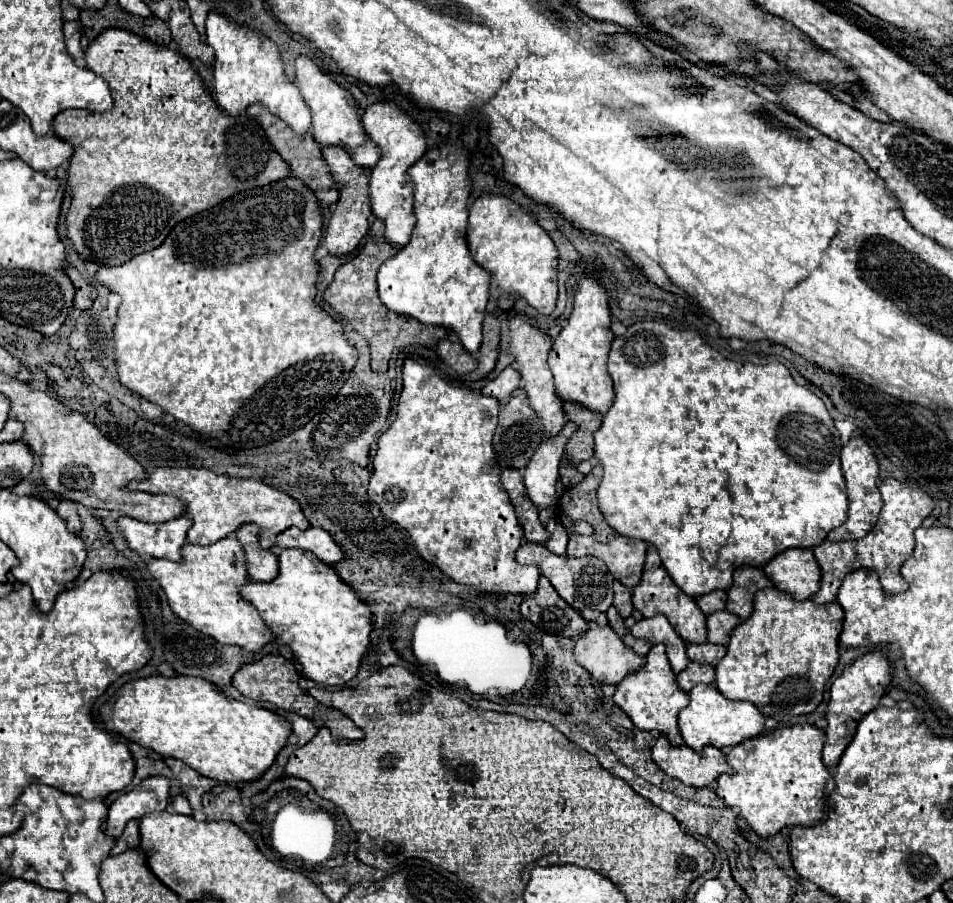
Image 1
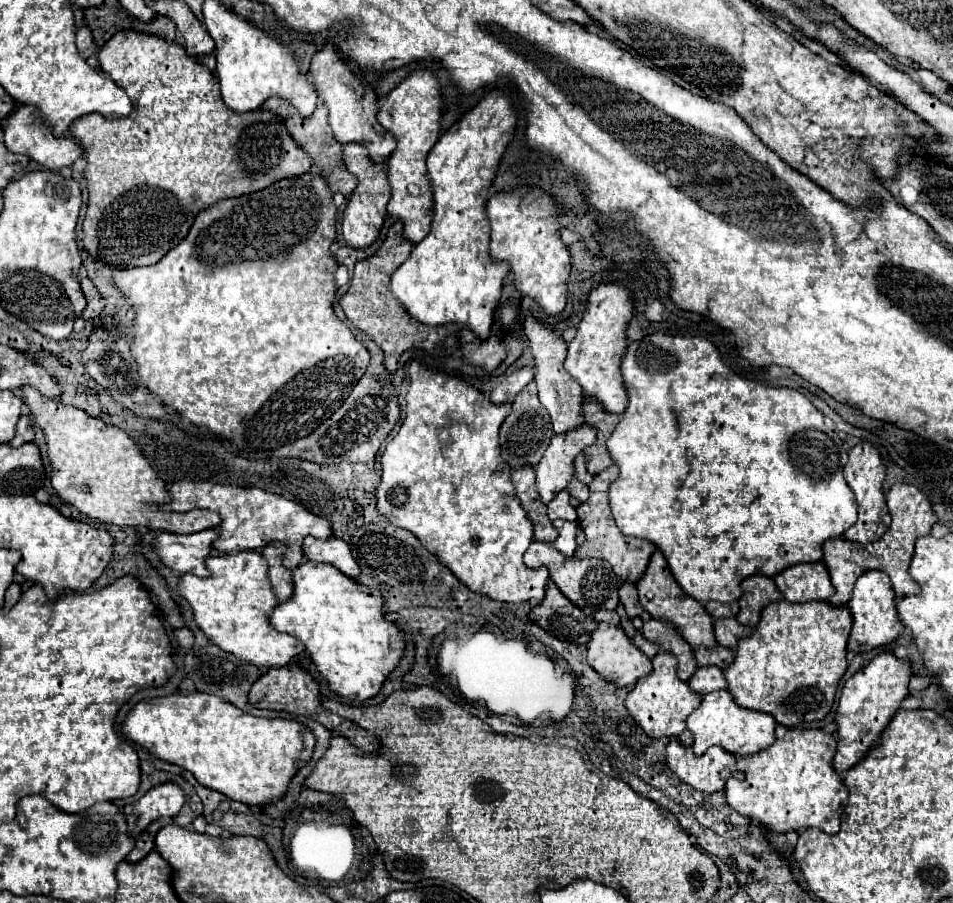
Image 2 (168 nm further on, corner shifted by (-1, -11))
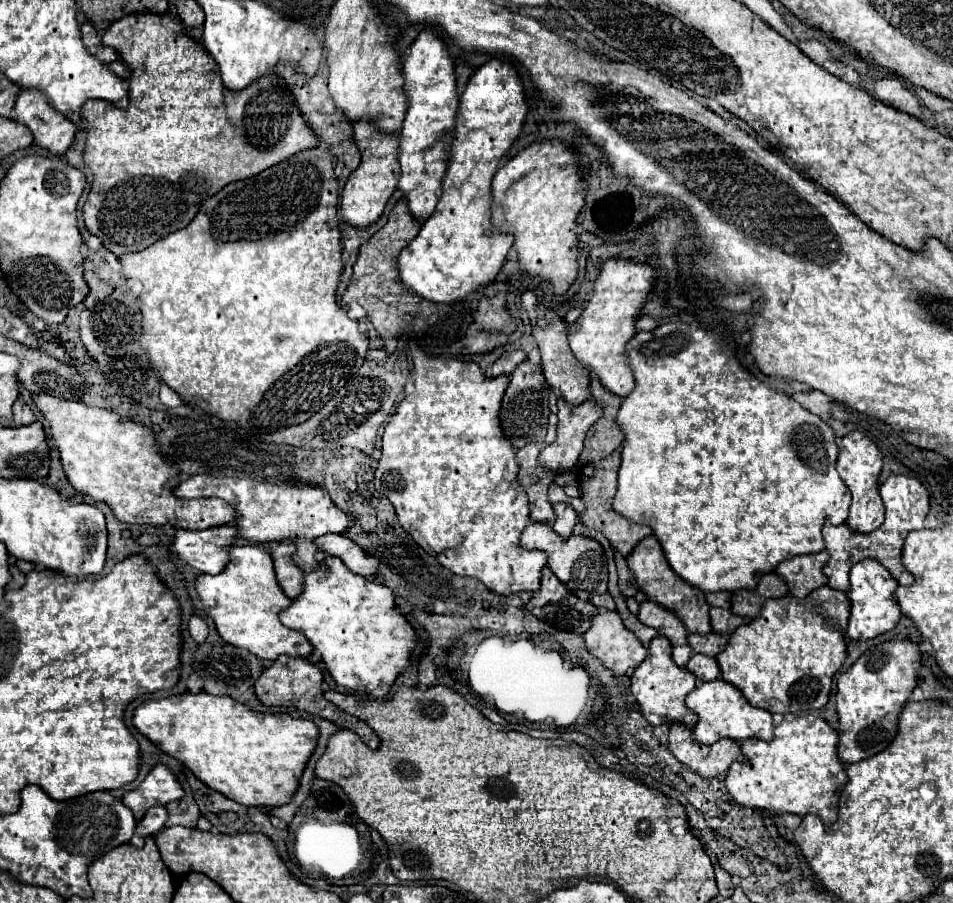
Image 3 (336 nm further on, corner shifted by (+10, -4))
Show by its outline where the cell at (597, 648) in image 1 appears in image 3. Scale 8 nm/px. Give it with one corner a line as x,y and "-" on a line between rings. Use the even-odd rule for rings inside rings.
602,610
592,620
584,640
588,652
616,674
626,674
630,668
636,668
648,654
648,648
624,626
616,610

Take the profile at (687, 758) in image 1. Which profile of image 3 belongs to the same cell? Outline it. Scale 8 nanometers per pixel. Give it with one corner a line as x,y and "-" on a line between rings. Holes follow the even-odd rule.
680,722
670,726
670,750
682,764
704,778
722,776
728,772
734,760
744,760
736,740
720,738
712,746
704,746
692,738
692,728
686,728

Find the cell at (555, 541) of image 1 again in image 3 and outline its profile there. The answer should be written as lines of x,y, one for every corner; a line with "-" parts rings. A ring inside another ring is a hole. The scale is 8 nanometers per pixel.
556,504
554,506
556,510
556,522
554,522
554,530
562,536
562,538
568,538
572,534
572,528
574,524
578,522
578,516
574,512
574,508
570,504

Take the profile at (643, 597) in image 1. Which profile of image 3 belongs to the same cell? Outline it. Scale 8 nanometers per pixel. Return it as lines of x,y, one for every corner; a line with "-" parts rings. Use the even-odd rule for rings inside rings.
648,536
644,540
640,540
636,544
636,548
626,556
628,566
632,570
632,574
636,576
636,582
640,586
640,590
648,596
648,600
652,602
660,602
664,604
668,610
674,610
680,620
686,624
688,632
698,632
698,634
708,634
710,632
710,616
708,616
708,602
704,598
704,592
698,590
696,586
684,582
668,564
662,546
658,542
656,536

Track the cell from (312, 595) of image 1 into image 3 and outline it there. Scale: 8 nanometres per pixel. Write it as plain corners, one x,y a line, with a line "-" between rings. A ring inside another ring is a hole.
332,556
326,560
326,570
316,570
304,576
302,594
292,600
290,608
280,612
280,620
286,628
304,632
316,652
322,654
322,660
338,686
370,694
374,698
384,698
390,692
390,686
408,668
410,654
416,646
416,632
406,616
398,612
394,592
384,584
376,584
372,578
350,572
340,558

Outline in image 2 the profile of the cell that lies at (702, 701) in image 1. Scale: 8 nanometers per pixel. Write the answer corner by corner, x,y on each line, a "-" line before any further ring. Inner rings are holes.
713,691
703,695
701,705
687,717
687,729
693,735
693,753
703,755
709,747
719,745
735,757
757,755
775,741
775,719
767,713
757,713
739,707
729,691

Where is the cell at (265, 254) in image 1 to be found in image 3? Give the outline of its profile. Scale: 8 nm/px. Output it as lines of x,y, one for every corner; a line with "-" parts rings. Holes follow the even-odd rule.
312,148
298,152
276,166
260,172
254,178
240,180
236,184
228,184
216,196
208,198
196,218
182,230
160,238
156,244
148,246
142,252
132,252
120,256
124,264
124,276
130,280
142,282
142,316
144,316
144,336
142,344
152,360
152,366
160,372
162,380
176,390
188,404
196,404
206,412
218,416
220,420
232,420
250,432
264,434
280,428
288,428
292,424
300,424
316,414
326,402
318,402
318,378
322,384
328,384
330,390
338,392
362,366
364,356
368,352
368,336
360,332
358,322
350,320
346,312
336,302
336,290
342,274
342,234
338,224
338,180
334,172
334,158
330,150
-
278,382
278,390
270,390

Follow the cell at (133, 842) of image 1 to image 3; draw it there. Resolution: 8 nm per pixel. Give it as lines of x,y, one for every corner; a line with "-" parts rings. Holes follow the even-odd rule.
166,806
150,808
150,810
146,812
146,816
136,824
136,832
134,832
134,836
132,836
130,842
132,842
134,846
142,848
146,836
154,836
156,832
160,832
160,830
164,828
166,820
168,820
168,810
166,810

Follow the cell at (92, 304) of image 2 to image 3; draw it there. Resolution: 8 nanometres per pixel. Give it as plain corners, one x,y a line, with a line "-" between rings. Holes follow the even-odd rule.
86,270
86,272
84,272
84,278
86,278
88,286
90,286
90,294
88,294
88,298
84,300
86,308
92,308
94,304
98,304
100,300
104,300
106,296
110,296
110,294
114,292
114,286
106,284
104,280
100,280
92,270

